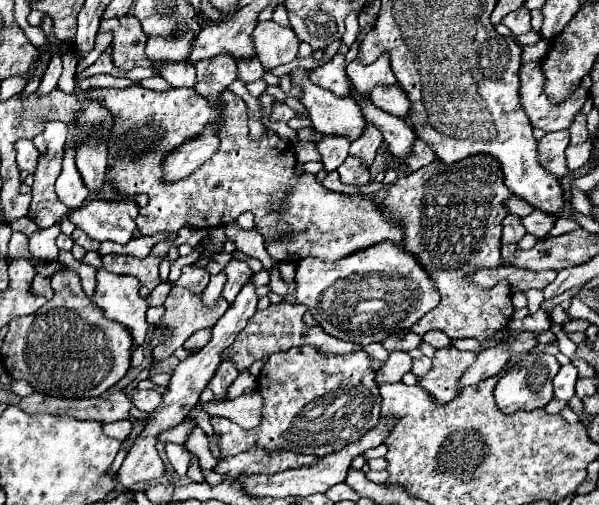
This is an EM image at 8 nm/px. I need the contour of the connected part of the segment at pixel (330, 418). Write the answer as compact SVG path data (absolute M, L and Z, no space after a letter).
M301 345L293 347L289 351L273 353L269 361L263 365L259 377L257 377L257 391L263 397L263 421L259 427L245 431L237 423L225 419L225 417L211 417L211 425L215 433L219 435L219 447L221 457L243 453L249 447L263 447L269 451L299 451L323 457L327 451L335 453L337 449L357 441L361 435L365 435L373 425L379 421L381 413L381 395L379 385L375 383L375 375L369 369L369 355L365 351L355 351L351 355L333 355L323 357L315 347Z

